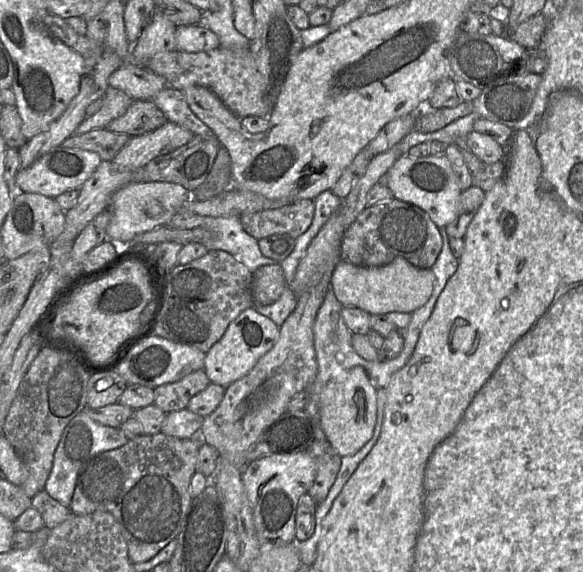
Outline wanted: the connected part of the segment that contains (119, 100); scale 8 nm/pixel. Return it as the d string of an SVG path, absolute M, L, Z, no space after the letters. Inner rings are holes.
M109 86L102 97L101 108L91 117L85 117L74 134L80 135L96 129L105 129L111 121L122 116L132 102L132 98L122 90Z

